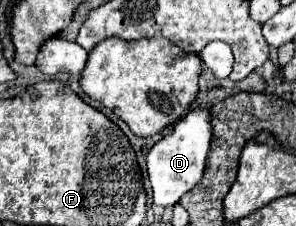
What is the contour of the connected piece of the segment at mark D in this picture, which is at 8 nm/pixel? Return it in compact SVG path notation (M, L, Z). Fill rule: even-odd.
M193 106L169 128L159 142L147 154L147 174L153 188L153 204L157 206L175 206L183 194L187 194L193 186L197 186L205 174L205 162L209 154L209 146L213 140L211 126L211 108L209 106Z

